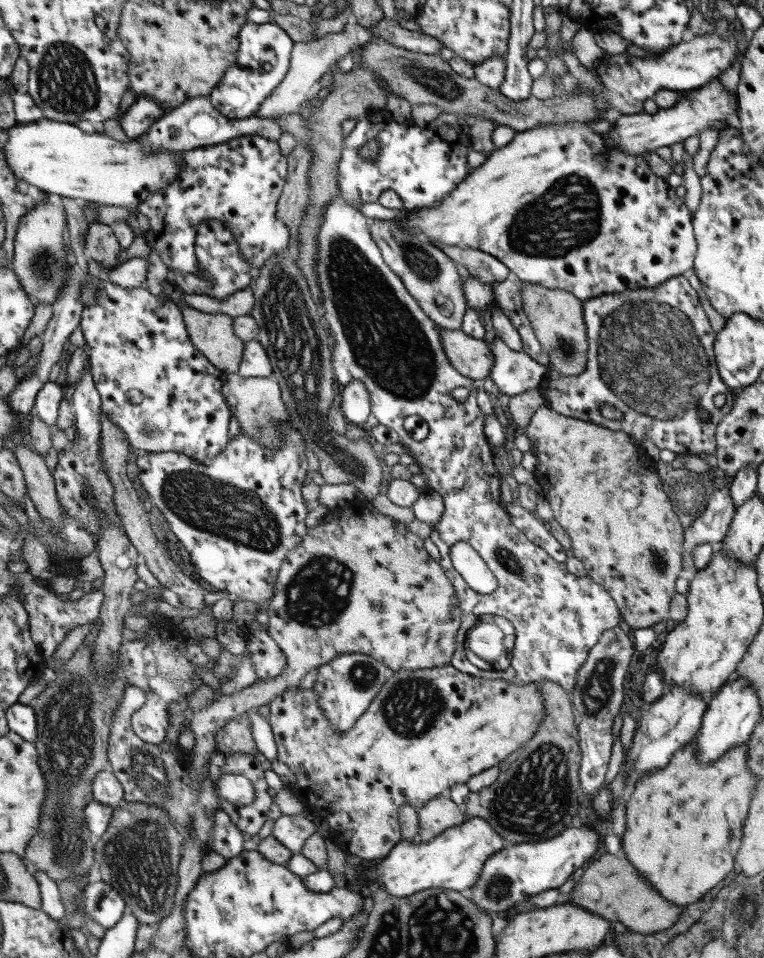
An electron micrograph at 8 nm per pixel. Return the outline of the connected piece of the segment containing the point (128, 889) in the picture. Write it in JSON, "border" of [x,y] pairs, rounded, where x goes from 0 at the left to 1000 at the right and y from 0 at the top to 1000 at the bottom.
{"border":[[[160,837],[151,841],[137,868],[126,877],[123,897],[130,904],[131,920],[156,933],[182,965],[205,965],[224,952],[232,925],[237,879],[238,874],[223,859],[217,848],[207,841],[194,841],[188,837]]]}

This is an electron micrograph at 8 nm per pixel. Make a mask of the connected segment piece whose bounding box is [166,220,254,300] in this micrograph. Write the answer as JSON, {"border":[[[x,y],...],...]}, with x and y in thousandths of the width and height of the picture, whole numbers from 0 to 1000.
{"border":[[[266,231],[258,237],[254,246],[254,266],[259,279],[268,286],[268,290],[260,290],[258,287],[247,285],[240,286],[225,280],[220,281],[217,293],[238,307],[271,308],[289,313],[304,305],[319,302],[330,294],[331,281],[319,271],[319,267],[315,267],[314,259],[310,259],[304,242],[295,239],[295,235],[291,235],[287,231]]]}

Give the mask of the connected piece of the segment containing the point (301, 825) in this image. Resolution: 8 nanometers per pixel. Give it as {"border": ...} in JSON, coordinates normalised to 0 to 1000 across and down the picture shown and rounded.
{"border":[[[398,850],[366,851],[357,857],[353,873],[357,873],[381,889],[391,889],[394,882],[407,871],[412,871],[415,860]]]}

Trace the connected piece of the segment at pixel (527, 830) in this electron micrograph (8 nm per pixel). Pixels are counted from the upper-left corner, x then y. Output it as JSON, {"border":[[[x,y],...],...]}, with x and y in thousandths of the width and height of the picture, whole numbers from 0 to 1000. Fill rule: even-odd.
{"border":[[[708,709],[704,713],[705,723],[712,734],[715,746],[707,759],[688,775],[682,784],[674,788],[674,793],[664,799],[661,804],[654,804],[648,815],[640,820],[631,822],[624,827],[614,827],[609,833],[606,851],[610,854],[623,852],[634,856],[661,879],[704,880],[737,867],[747,858],[747,854],[755,850],[757,831],[760,829],[757,815],[757,800],[759,796],[759,781],[757,780],[757,759],[750,754],[750,744],[745,736],[742,724],[730,714],[716,709]]]}

